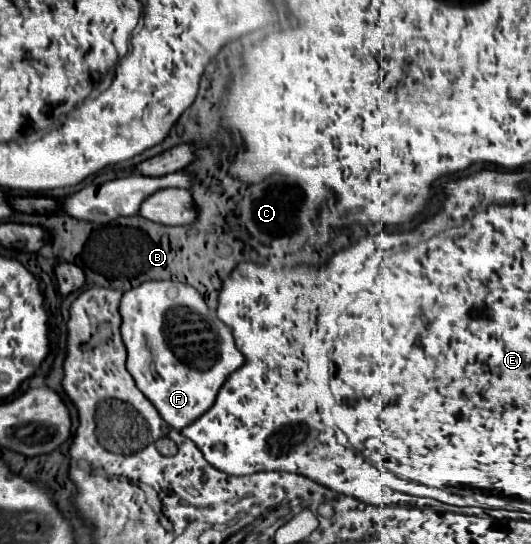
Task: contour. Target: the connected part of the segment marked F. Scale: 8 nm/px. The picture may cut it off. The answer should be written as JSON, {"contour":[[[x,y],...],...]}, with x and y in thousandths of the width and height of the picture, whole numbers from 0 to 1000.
{"contour":[[[275,517],[234,539],[226,579],[226,608],[241,642],[237,675],[260,715],[328,789],[347,789],[369,774],[369,767],[384,763],[403,744],[429,689],[460,667],[433,601],[392,568],[380,542],[350,520]]]}

